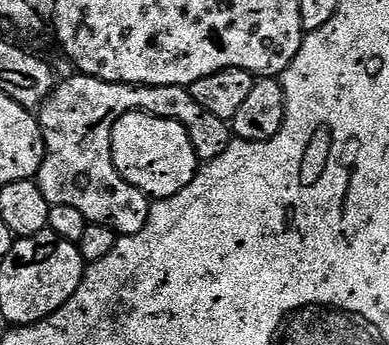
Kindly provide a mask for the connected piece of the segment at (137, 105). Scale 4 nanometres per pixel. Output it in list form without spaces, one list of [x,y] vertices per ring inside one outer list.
[[[72,75],[56,84],[51,98],[37,113],[39,129],[47,148],[37,174],[37,184],[50,205],[74,207],[76,211],[81,211],[81,215],[85,215],[88,223],[109,227],[119,237],[137,235],[141,227],[145,227],[149,198],[140,189],[120,178],[111,158],[111,132],[117,119],[121,119],[121,115],[126,113],[137,112],[153,113],[157,117],[173,119],[185,126],[200,162],[217,159],[217,155],[221,155],[221,151],[225,151],[225,147],[229,147],[233,140],[230,124],[217,119],[217,115],[209,115],[209,111],[205,111],[201,103],[193,99],[190,88],[182,85],[118,85],[96,77]]]

